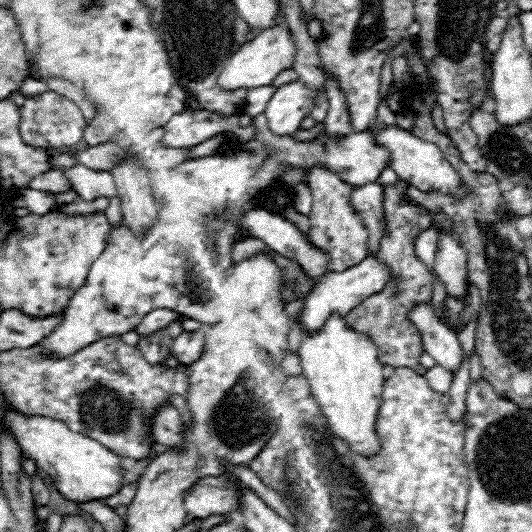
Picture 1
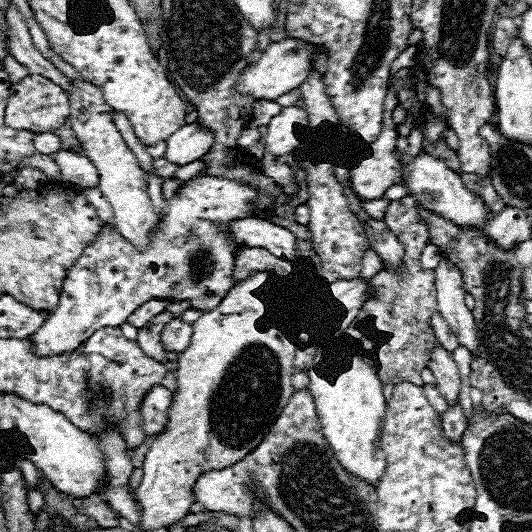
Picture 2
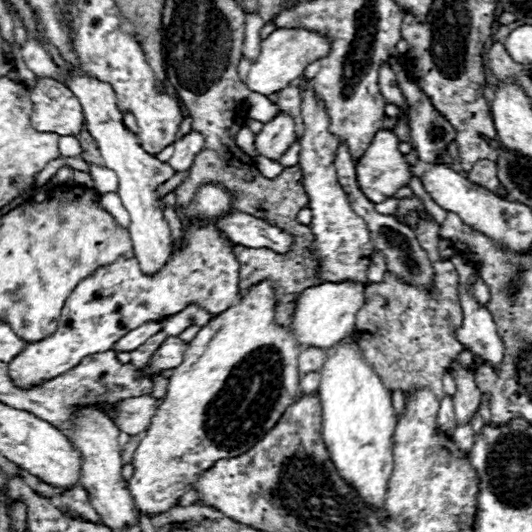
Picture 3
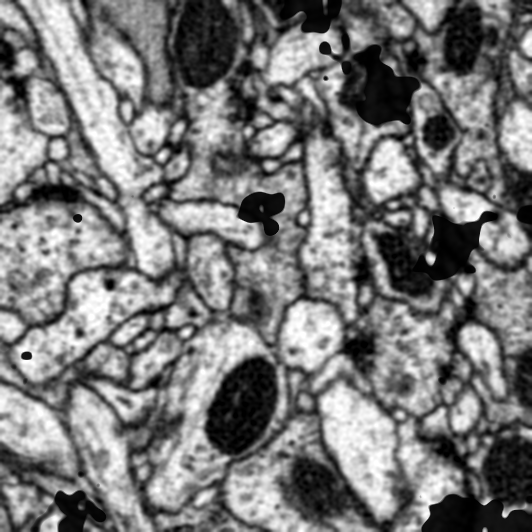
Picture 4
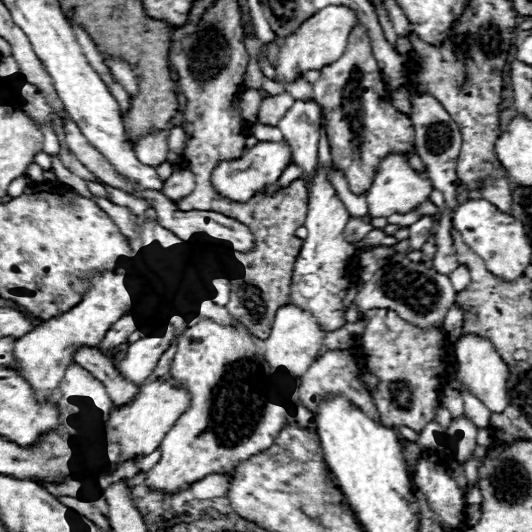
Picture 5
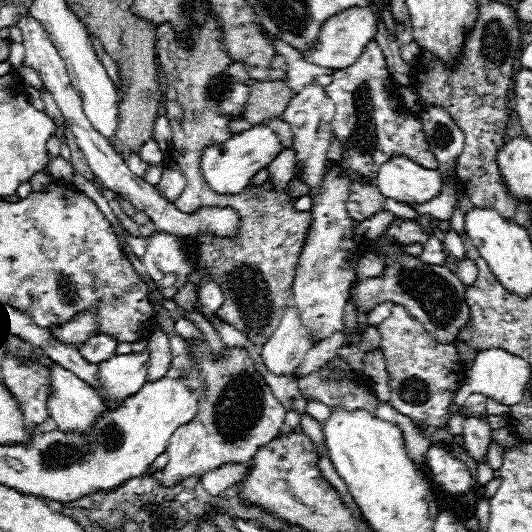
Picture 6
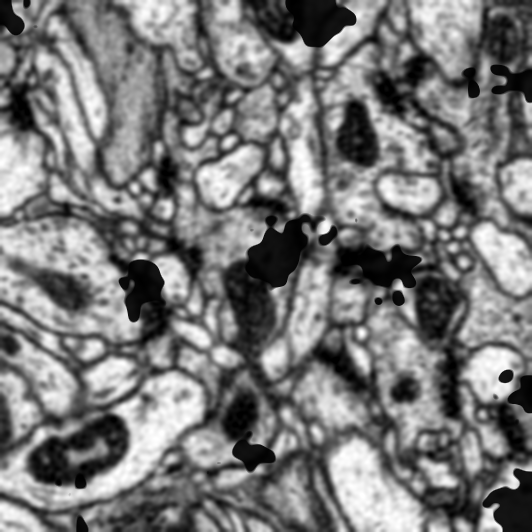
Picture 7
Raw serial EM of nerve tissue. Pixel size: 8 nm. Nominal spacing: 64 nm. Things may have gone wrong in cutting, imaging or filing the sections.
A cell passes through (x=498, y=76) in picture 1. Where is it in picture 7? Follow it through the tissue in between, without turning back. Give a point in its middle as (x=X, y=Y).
(x=531, y=192)

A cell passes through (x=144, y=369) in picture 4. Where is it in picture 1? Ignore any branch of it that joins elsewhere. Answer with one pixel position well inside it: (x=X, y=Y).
(x=189, y=346)

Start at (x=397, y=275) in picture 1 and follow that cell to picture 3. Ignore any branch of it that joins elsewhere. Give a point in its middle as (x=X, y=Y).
(x=408, y=333)

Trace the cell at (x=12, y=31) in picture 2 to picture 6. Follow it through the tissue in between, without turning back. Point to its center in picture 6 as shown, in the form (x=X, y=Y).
(x=18, y=54)

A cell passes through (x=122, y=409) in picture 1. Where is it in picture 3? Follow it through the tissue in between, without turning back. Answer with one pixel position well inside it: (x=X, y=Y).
(x=98, y=381)

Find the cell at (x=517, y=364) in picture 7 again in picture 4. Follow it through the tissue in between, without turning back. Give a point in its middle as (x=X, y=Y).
(x=483, y=348)

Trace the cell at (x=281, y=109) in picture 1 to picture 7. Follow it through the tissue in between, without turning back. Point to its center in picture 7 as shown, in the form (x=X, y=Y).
(x=221, y=182)

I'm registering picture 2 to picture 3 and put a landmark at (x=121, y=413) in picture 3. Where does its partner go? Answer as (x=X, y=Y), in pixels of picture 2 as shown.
(x=133, y=406)

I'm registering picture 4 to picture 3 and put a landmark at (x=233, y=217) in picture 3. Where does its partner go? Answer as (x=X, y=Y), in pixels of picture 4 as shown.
(x=232, y=214)

